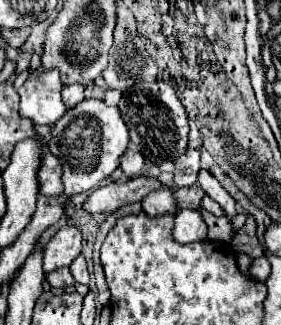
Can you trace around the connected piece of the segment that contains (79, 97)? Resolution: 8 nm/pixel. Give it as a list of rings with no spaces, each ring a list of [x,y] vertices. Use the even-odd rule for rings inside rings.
[[[74,84],[74,86],[66,86],[62,88],[62,102],[66,104],[66,108],[72,108],[74,104],[82,102],[84,96],[84,86],[82,84]]]

